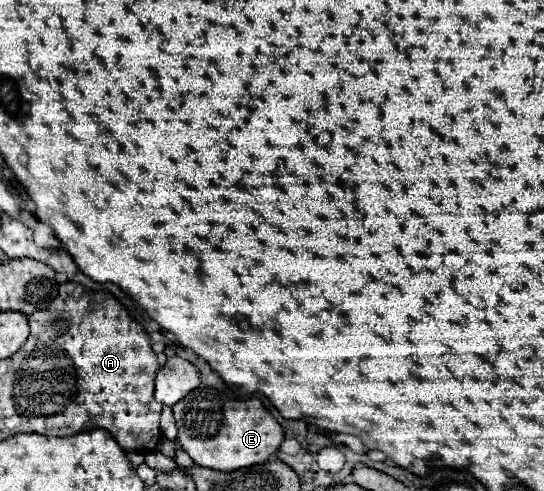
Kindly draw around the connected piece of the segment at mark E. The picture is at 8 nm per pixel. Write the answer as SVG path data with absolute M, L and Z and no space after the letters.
M198 388L174 404L174 418L178 426L178 442L182 450L204 468L212 470L238 470L266 462L278 452L284 432L274 416L264 408L258 398L224 400L216 390Z

